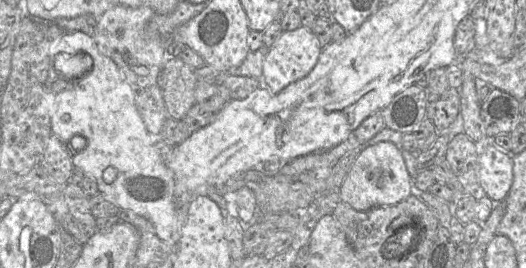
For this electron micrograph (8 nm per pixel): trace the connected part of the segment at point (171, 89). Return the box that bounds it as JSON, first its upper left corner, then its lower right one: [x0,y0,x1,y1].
[159,57,196,119]

